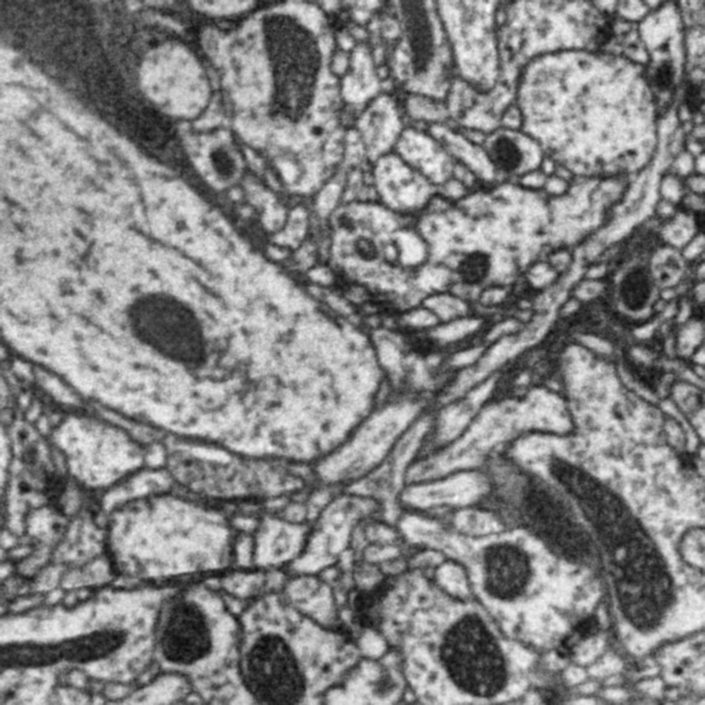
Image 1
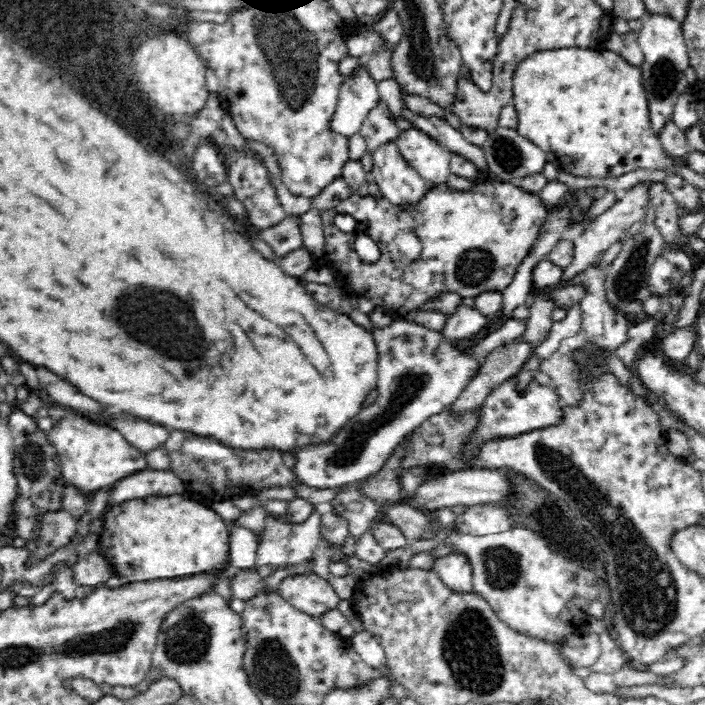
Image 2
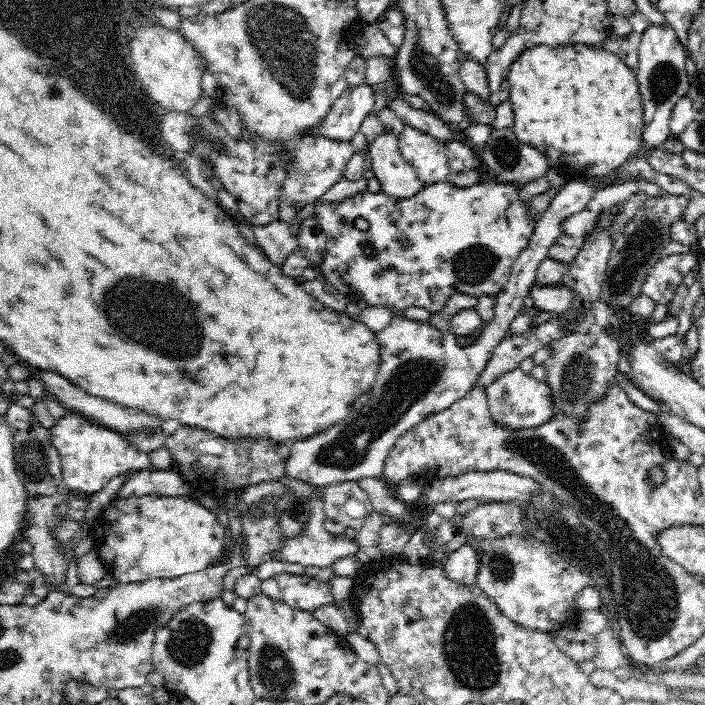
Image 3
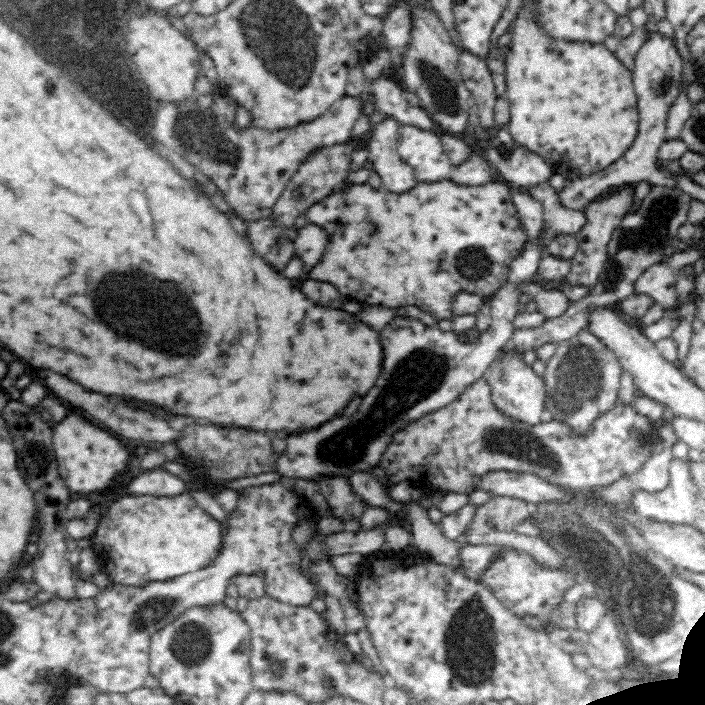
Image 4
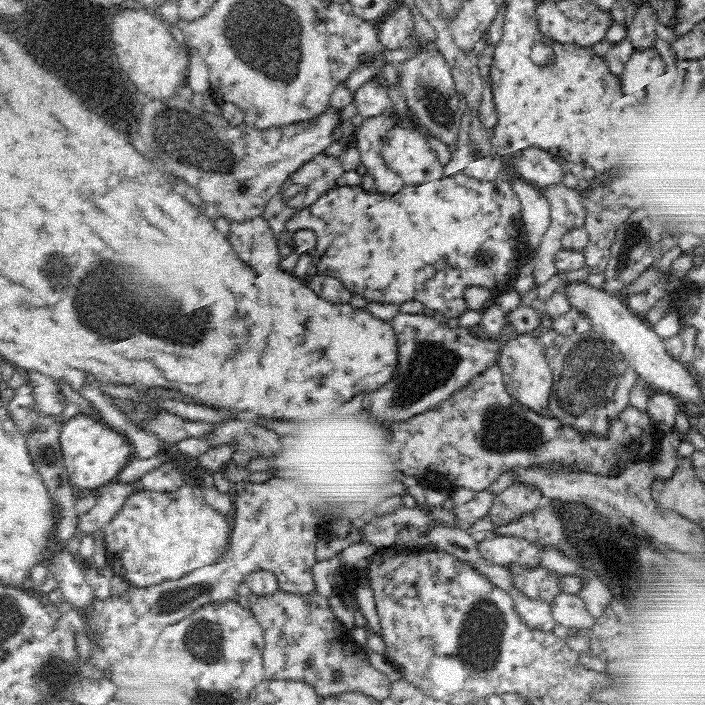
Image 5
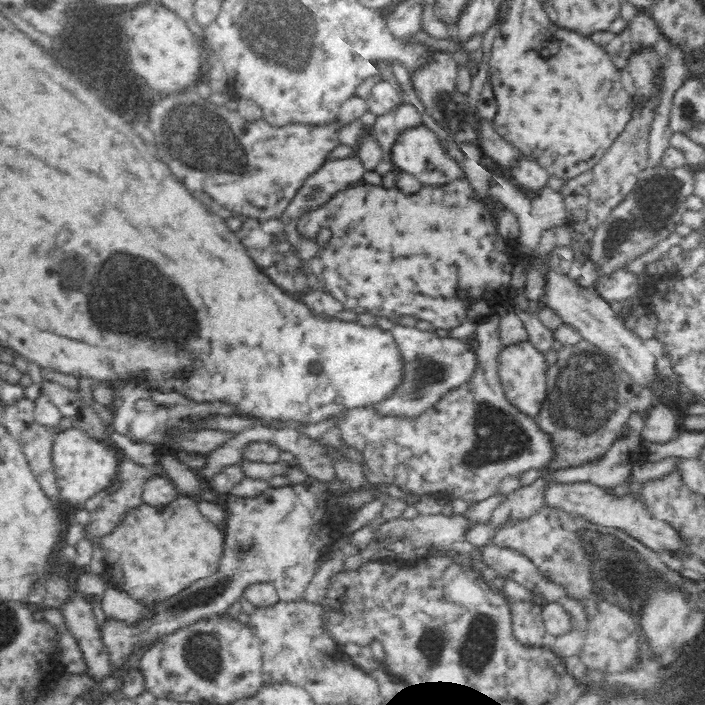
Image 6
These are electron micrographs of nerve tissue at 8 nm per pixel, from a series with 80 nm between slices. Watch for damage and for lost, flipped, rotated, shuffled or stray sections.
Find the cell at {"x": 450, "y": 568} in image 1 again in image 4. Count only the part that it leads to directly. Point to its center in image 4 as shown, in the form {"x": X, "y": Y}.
{"x": 478, "y": 558}

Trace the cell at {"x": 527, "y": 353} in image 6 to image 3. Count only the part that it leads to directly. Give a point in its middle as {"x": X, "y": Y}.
{"x": 518, "y": 400}

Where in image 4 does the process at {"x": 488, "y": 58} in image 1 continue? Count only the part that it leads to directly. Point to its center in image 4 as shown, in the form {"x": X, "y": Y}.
{"x": 475, "y": 18}

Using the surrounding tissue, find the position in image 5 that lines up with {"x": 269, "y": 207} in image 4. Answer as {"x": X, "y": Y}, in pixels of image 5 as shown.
{"x": 259, "y": 212}

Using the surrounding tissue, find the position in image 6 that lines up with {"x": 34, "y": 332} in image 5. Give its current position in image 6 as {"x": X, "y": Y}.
{"x": 51, "y": 333}

